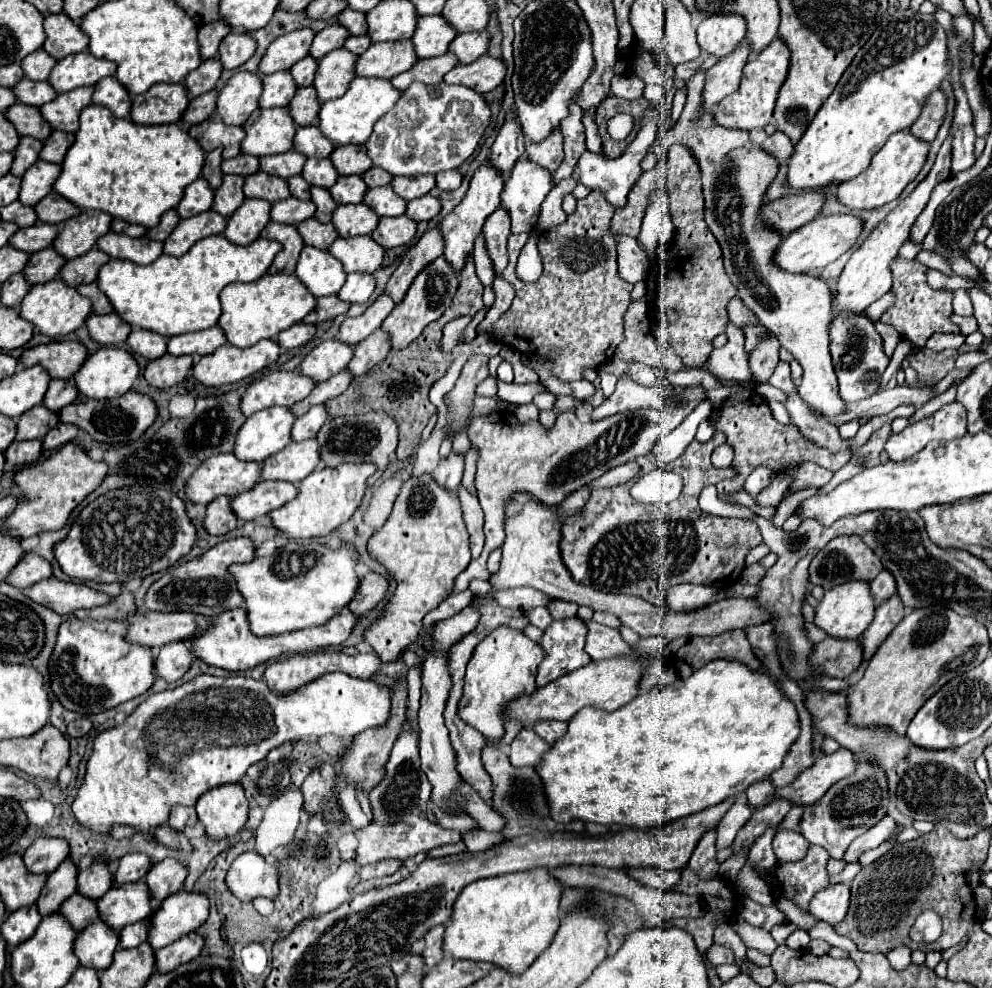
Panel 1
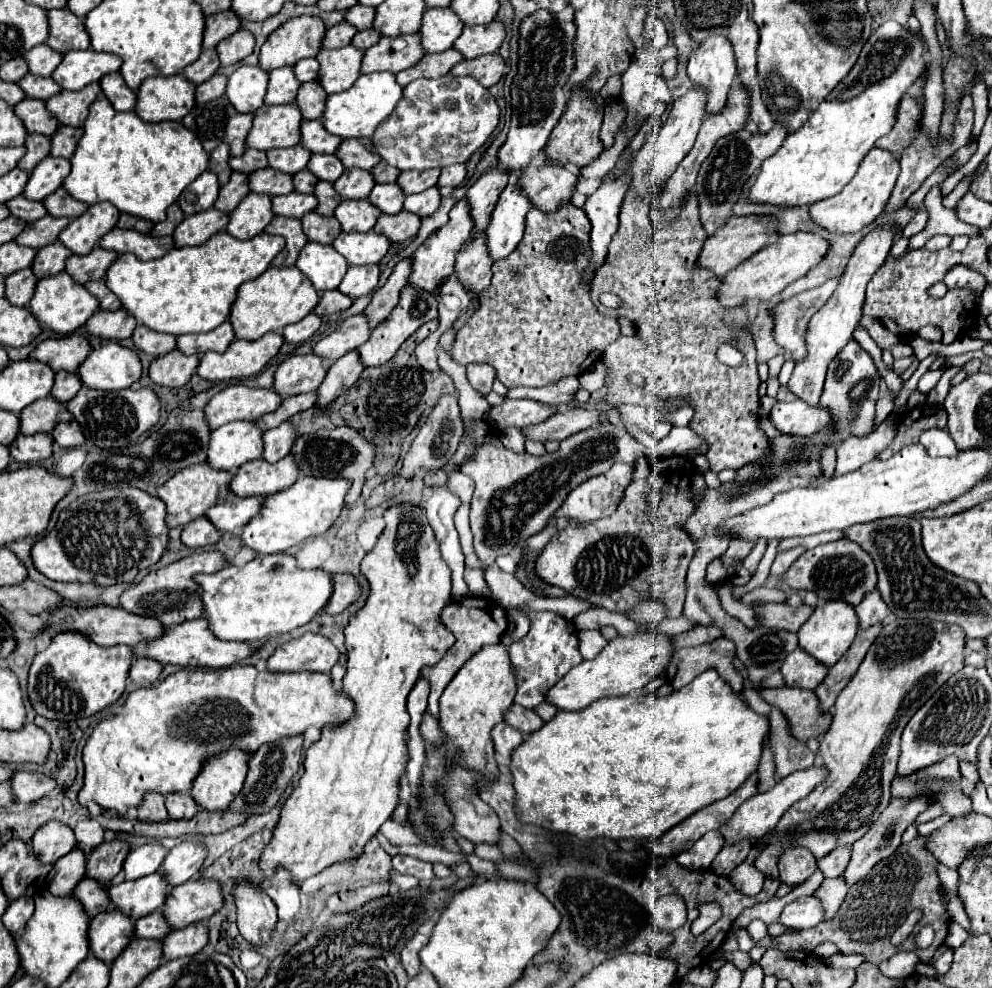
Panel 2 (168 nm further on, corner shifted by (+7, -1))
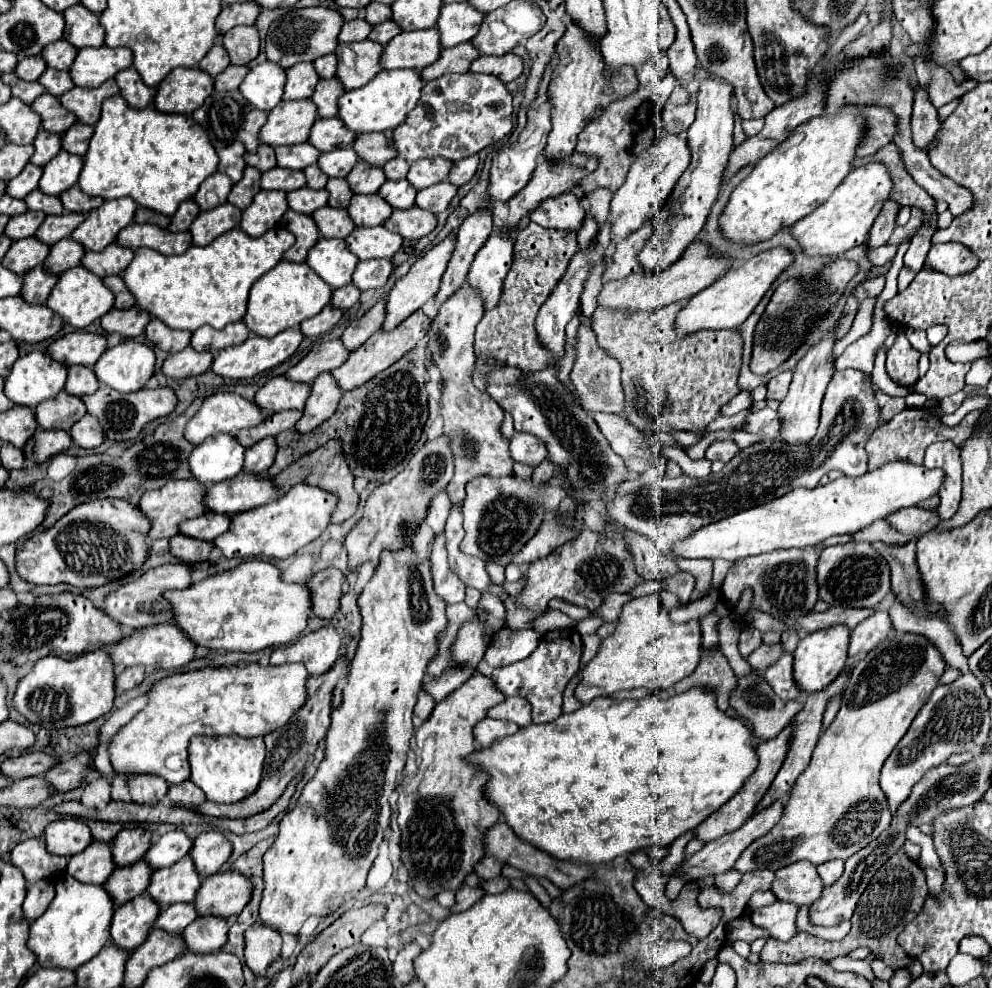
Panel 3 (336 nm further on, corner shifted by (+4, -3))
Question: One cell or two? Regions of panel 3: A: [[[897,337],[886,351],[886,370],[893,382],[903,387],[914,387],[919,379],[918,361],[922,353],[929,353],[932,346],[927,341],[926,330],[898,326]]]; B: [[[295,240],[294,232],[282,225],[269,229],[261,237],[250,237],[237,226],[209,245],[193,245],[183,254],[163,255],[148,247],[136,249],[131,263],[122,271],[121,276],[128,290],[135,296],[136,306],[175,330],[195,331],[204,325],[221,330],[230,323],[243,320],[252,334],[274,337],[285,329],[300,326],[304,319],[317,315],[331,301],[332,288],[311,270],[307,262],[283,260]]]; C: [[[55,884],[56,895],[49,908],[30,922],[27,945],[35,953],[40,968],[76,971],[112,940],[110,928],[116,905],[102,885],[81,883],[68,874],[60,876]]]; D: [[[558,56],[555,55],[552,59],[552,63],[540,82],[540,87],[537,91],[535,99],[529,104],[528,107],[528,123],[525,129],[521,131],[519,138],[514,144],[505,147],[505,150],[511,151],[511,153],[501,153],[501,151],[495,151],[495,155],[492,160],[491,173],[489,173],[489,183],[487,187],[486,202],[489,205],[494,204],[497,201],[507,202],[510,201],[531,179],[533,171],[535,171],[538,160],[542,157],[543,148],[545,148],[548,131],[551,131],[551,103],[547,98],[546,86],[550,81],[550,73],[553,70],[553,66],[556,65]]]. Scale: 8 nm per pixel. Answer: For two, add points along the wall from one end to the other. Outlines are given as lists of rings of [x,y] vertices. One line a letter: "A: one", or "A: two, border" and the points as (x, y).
A: two, border (898, 333), (901, 331), (906, 339), (921, 353)
B: two, border (282, 260), (269, 269), (248, 290), (246, 310), (242, 319)
C: one
D: one

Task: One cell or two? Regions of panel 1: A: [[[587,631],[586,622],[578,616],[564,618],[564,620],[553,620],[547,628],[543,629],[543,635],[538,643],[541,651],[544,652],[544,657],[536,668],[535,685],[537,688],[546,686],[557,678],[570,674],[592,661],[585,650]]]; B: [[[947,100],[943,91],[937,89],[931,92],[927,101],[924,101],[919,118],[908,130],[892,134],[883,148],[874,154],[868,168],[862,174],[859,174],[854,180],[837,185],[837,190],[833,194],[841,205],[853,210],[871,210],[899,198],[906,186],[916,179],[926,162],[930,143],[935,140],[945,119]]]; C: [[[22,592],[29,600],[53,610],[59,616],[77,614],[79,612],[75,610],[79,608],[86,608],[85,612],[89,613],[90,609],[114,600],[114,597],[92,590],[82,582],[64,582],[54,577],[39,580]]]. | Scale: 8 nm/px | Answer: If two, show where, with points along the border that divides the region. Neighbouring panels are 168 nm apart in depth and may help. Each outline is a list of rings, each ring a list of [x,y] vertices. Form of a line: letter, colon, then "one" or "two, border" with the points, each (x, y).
A: one
B: two, border (907, 130), (918, 139), (929, 143)
C: one

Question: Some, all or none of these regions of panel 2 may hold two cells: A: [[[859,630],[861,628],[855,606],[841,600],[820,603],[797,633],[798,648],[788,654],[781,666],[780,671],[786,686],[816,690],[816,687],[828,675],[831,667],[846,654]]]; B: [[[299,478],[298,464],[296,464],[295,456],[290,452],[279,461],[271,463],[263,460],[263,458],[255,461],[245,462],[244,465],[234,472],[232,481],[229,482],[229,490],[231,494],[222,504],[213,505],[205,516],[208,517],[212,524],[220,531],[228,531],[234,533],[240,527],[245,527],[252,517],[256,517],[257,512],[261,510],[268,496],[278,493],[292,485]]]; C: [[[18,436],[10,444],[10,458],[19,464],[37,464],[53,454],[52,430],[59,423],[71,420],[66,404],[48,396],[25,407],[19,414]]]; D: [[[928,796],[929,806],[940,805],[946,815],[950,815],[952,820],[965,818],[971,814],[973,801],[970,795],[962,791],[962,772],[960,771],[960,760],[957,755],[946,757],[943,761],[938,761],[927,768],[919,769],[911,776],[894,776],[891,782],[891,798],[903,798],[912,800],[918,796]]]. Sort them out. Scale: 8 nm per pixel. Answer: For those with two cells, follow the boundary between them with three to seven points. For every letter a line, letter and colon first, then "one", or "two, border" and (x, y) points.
A: two, border (799, 646), (815, 657), (830, 668)
B: two, border (231, 494), (238, 496), (260, 495), (265, 499)
C: two, border (20, 433), (29, 435), (36, 432), (47, 432), (50, 434)
D: one

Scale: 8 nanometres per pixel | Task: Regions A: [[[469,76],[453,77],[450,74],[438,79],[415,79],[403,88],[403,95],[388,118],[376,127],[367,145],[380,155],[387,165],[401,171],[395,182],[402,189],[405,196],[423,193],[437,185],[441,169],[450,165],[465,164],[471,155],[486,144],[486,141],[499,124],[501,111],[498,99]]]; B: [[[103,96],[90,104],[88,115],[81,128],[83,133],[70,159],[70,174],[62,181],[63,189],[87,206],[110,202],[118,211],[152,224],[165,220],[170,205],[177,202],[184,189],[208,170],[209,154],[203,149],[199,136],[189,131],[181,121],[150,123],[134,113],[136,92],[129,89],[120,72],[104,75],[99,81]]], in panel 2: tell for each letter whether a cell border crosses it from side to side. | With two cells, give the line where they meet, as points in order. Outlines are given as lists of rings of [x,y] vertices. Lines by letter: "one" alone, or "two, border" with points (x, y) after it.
A: two, border (440, 170), (435, 167), (424, 170), (403, 170), (401, 172)
B: two, border (103, 96), (118, 111), (132, 110)

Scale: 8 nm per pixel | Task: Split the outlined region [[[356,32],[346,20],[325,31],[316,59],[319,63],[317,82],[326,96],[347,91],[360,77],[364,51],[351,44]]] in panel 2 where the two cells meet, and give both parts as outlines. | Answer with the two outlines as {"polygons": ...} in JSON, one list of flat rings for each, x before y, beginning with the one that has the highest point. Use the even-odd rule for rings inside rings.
{"polygons":[[[343,20,334,27,327,28,323,41,321,41,321,48,331,50,346,47,351,44,356,32,353,25,349,25,346,20]],[[352,44,339,49,323,49,317,53,319,63,317,82,326,96,347,91,360,77,364,51]]]}

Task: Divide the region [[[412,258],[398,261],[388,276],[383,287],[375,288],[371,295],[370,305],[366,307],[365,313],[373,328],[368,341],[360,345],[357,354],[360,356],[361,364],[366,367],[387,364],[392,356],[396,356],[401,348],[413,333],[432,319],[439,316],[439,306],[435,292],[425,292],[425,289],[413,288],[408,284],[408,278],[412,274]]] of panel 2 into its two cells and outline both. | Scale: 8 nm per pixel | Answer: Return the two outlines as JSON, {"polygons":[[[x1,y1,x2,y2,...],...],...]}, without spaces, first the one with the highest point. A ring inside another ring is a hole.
{"polygons":[[[412,258,398,261,385,281,385,285,379,289,375,288,373,291,370,305,365,310,371,328,376,328,376,325,387,319,396,308,396,304,399,303,400,292,408,284,408,278,412,274,412,266]],[[406,284,400,292,399,303,387,319,373,328,368,341,360,345,357,354,360,356,361,364,366,367,375,367,377,365,387,364,392,356,396,356,401,348,413,333,432,319,439,316,439,306,435,292,425,292,425,289,413,288,411,284]]]}

